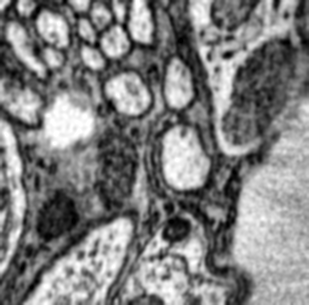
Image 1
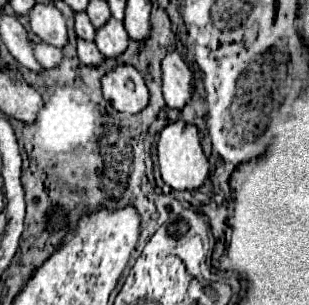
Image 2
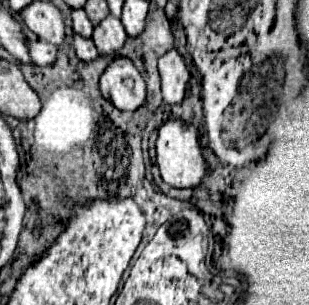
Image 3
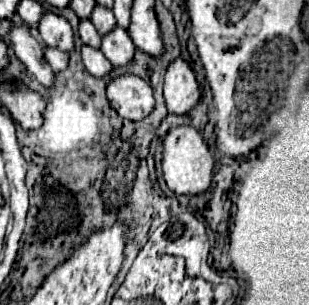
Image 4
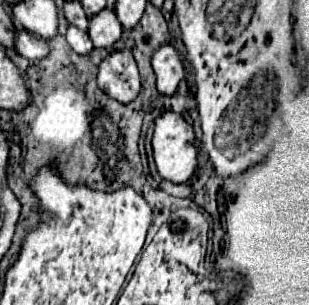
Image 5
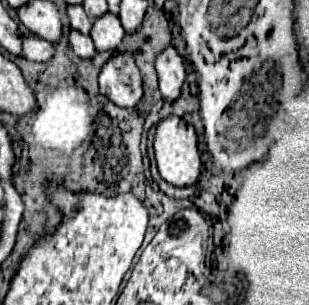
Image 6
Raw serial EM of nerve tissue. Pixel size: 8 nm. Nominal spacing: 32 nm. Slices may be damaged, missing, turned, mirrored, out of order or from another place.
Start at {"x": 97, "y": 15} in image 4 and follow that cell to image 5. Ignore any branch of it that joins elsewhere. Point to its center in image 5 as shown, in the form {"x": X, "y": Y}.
{"x": 92, "y": 0}

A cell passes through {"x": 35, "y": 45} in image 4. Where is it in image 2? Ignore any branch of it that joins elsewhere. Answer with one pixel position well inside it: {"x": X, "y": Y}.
{"x": 16, "y": 38}

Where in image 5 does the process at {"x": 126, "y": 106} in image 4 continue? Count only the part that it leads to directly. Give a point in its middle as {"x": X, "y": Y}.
{"x": 118, "y": 76}

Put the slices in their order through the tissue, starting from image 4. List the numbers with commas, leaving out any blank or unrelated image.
4, 1, 2, 3, 6, 5

